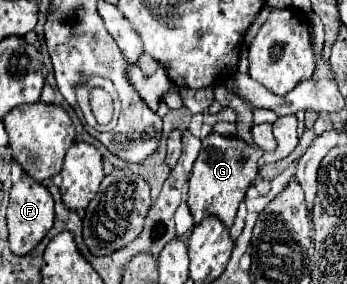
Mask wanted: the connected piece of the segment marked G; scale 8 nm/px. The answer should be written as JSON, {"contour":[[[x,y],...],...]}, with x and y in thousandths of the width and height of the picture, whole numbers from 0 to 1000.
{"contour":[[[608,465],[585,493],[585,521],[545,620],[545,683],[539,683],[539,718],[562,789],[573,789],[591,761],[625,761],[648,796],[671,789],[671,768],[683,754],[695,704],[706,697],[712,662],[729,648],[741,620],[741,563],[752,549],[758,549],[752,521],[718,514],[706,493],[683,479],[637,479]]]}

